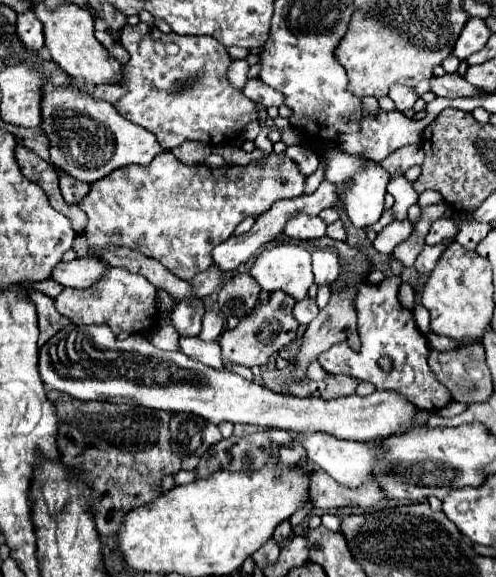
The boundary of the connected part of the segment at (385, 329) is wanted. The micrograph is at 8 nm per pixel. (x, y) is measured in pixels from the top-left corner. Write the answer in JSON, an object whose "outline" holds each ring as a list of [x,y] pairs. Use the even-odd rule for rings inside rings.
{"outline":[[[388,276],[380,286],[372,286],[362,282],[358,286],[358,334],[362,340],[360,350],[352,350],[346,342],[334,344],[328,352],[322,352],[318,362],[328,374],[346,374],[364,382],[372,382],[376,390],[396,390],[402,396],[406,396],[412,404],[416,404],[420,410],[438,412],[440,408],[448,406],[452,402],[450,390],[442,386],[432,370],[428,368],[428,354],[430,346],[426,336],[418,330],[414,322],[412,310],[404,308],[398,300],[398,276]],[[382,356],[388,356],[392,360],[390,370],[382,370],[378,366],[378,360]]]}

